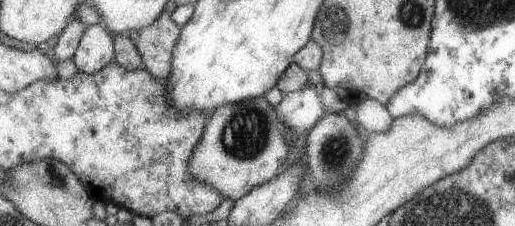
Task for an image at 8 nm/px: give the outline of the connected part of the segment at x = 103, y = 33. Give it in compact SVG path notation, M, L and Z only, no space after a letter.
M104 23L91 25L83 35L72 60L78 71L94 75L115 61L116 48L113 36Z

